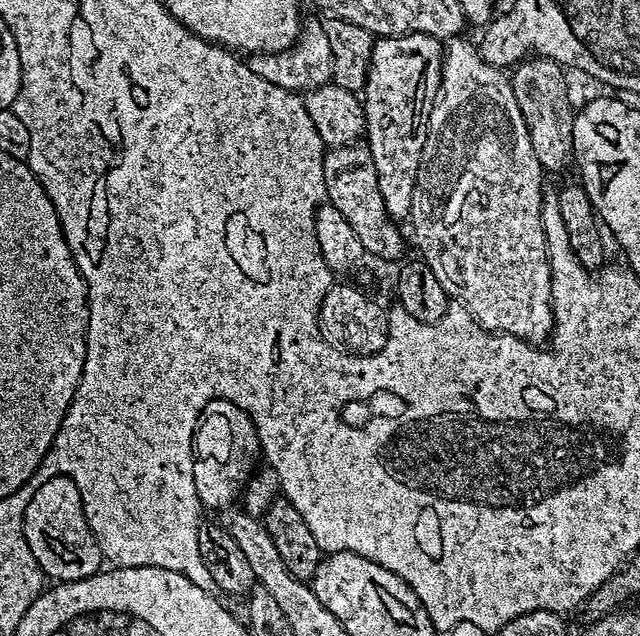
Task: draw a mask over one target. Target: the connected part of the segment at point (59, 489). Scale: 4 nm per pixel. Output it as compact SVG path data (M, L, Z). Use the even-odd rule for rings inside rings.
M55 474L36 489L30 504L26 504L24 535L41 571L49 579L56 578L52 580L57 583L67 584L88 578L91 574L101 573L105 565L104 547L92 531L84 511L80 482L68 474Z

